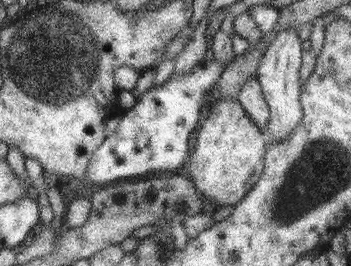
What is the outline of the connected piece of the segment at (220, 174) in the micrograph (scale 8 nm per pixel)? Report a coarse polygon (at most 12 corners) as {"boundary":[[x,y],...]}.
{"boundary":[[238,99],[216,100],[185,171],[235,207],[266,168],[269,141]]}

